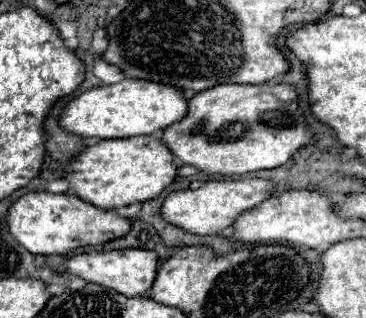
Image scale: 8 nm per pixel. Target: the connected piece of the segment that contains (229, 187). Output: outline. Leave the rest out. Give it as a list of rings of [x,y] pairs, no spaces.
[[[212,179],[198,189],[172,191],[160,209],[160,215],[166,223],[180,227],[194,235],[220,235],[226,227],[232,225],[232,219],[246,209],[260,205],[272,193],[272,183],[266,179]]]

